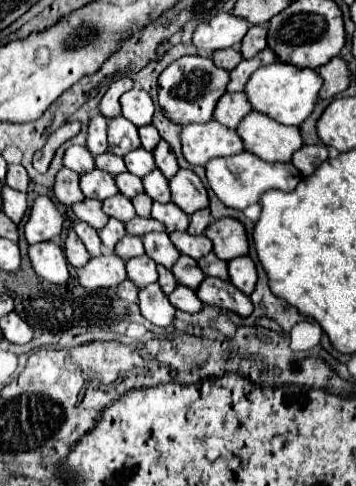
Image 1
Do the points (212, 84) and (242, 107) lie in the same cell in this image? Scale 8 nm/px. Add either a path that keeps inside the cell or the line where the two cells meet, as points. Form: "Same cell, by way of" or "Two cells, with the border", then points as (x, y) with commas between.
Two cells, with the border (212, 120), (213, 111), (215, 110), (215, 107), (217, 106), (219, 99), (222, 98), (222, 96), (226, 92)

